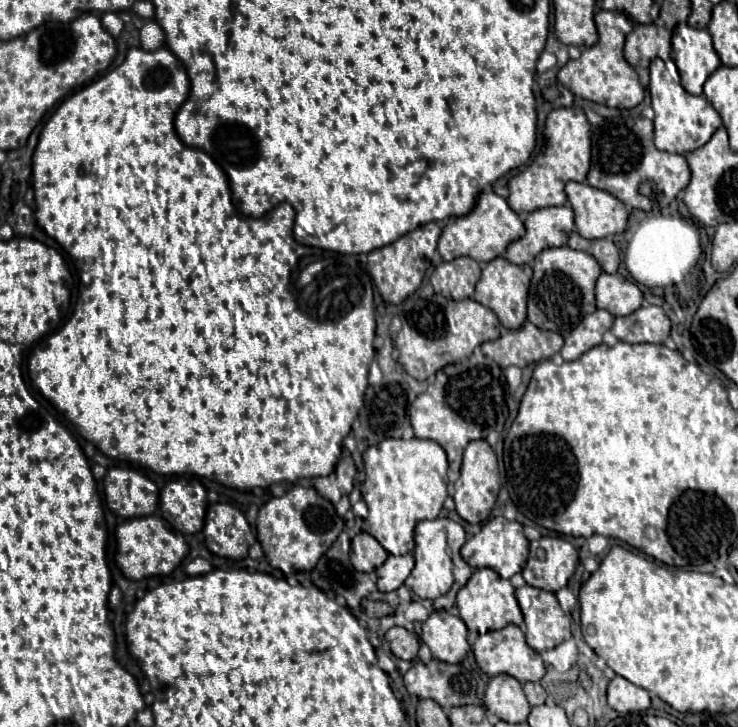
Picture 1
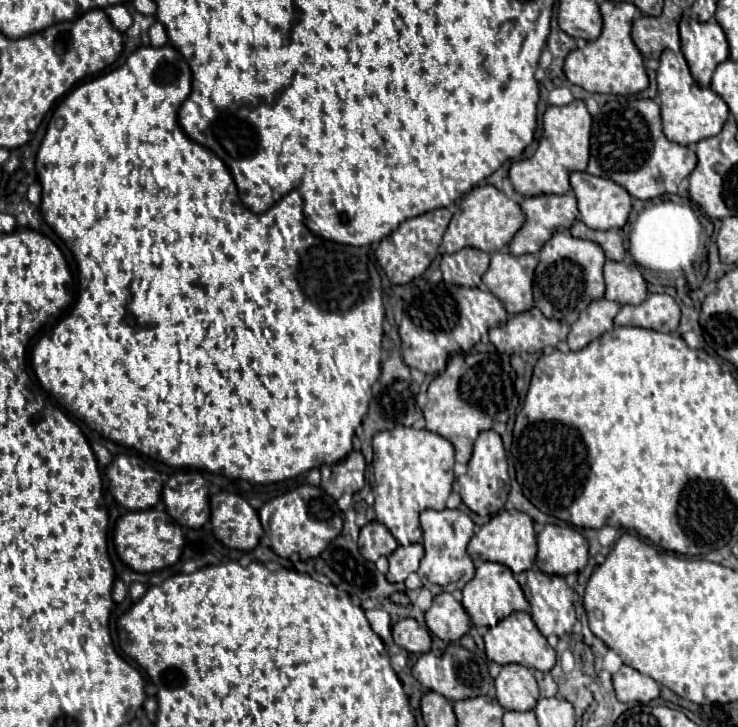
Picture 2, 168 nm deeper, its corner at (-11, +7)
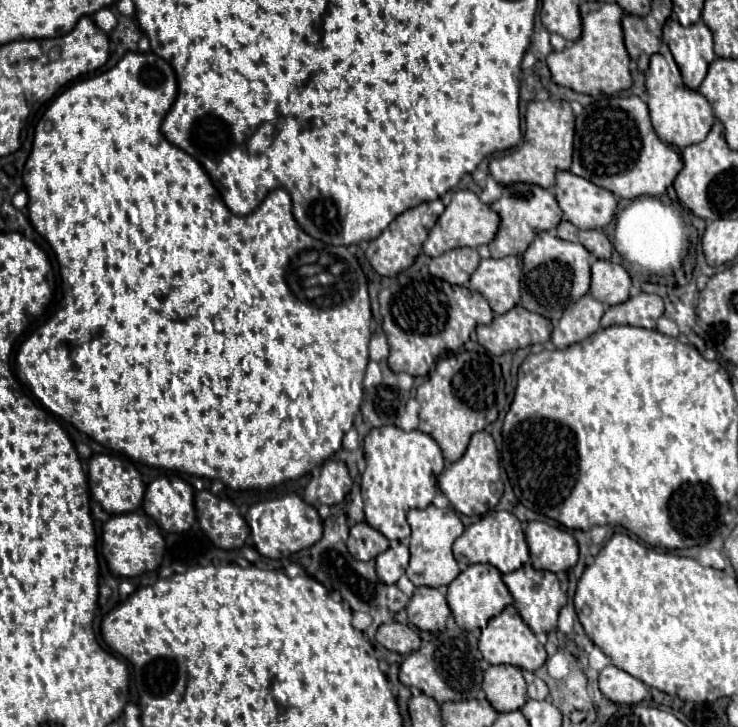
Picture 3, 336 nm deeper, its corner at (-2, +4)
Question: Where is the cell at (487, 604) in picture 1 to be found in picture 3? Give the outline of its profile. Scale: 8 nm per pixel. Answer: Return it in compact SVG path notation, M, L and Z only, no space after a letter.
M472 564L458 574L454 582L448 584L448 604L456 624L462 630L482 630L490 618L498 616L506 606L512 604L512 596L502 580L502 574L492 564Z

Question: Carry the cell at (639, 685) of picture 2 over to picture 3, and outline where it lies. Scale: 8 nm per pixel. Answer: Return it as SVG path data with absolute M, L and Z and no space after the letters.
M610 664L600 672L600 692L618 704L640 704L648 694L648 686Z

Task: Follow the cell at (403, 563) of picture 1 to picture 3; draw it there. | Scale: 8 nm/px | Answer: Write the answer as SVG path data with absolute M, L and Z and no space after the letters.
M392 544L376 558L376 574L384 584L396 584L408 566L408 546Z

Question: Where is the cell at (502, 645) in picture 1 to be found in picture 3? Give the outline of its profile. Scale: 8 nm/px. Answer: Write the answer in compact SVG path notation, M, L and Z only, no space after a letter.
M514 606L504 608L502 614L494 616L488 626L482 630L480 640L478 640L478 650L482 652L484 660L490 664L510 664L522 670L530 670L536 672L548 658L544 646L536 640L534 632L524 624L524 620L520 618L520 614L516 612Z

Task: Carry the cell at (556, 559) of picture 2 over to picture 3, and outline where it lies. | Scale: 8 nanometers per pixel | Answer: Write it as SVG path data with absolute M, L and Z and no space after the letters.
M538 520L530 522L526 528L526 542L536 570L564 572L578 562L578 544L564 528Z

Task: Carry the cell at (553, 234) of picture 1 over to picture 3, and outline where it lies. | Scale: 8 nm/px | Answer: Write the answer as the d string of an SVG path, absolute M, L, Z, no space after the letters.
M534 184L504 186L500 200L492 202L490 206L500 214L500 230L488 246L492 252L492 258L522 256L538 232L554 230L562 220L562 210L556 202L556 196L540 186L534 186Z

